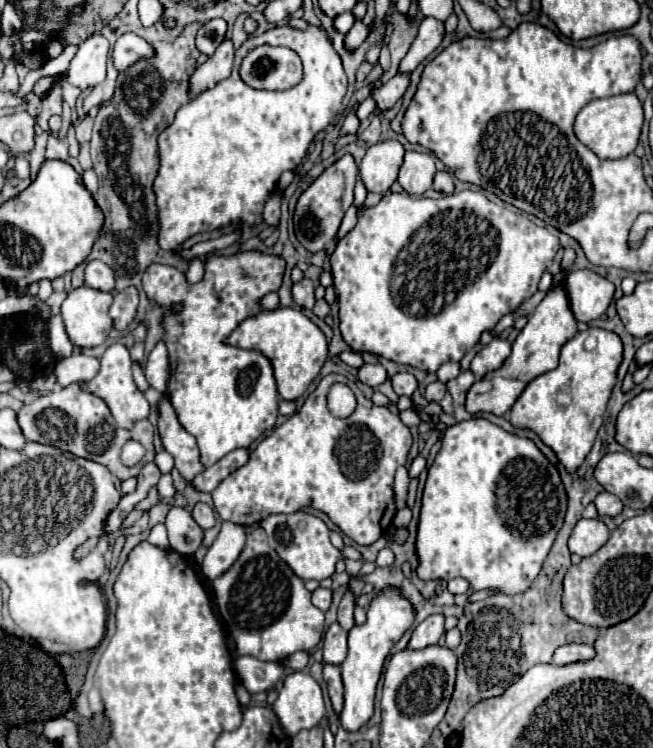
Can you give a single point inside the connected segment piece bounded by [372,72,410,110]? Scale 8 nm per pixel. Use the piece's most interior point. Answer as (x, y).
(387, 95)

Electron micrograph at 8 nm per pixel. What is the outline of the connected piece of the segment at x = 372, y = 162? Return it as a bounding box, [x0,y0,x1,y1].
[360,140,404,192]

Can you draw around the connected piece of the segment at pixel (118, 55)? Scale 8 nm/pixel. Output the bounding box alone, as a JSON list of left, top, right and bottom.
[112,32,154,72]

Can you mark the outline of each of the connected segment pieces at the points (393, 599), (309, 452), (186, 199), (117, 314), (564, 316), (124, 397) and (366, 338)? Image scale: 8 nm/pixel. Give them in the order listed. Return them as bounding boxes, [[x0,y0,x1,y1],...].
[[340,588,414,732],[212,374,412,546],[154,26,348,250],[110,288,138,332],[466,280,578,416],[78,342,150,430],[330,190,560,372]]

